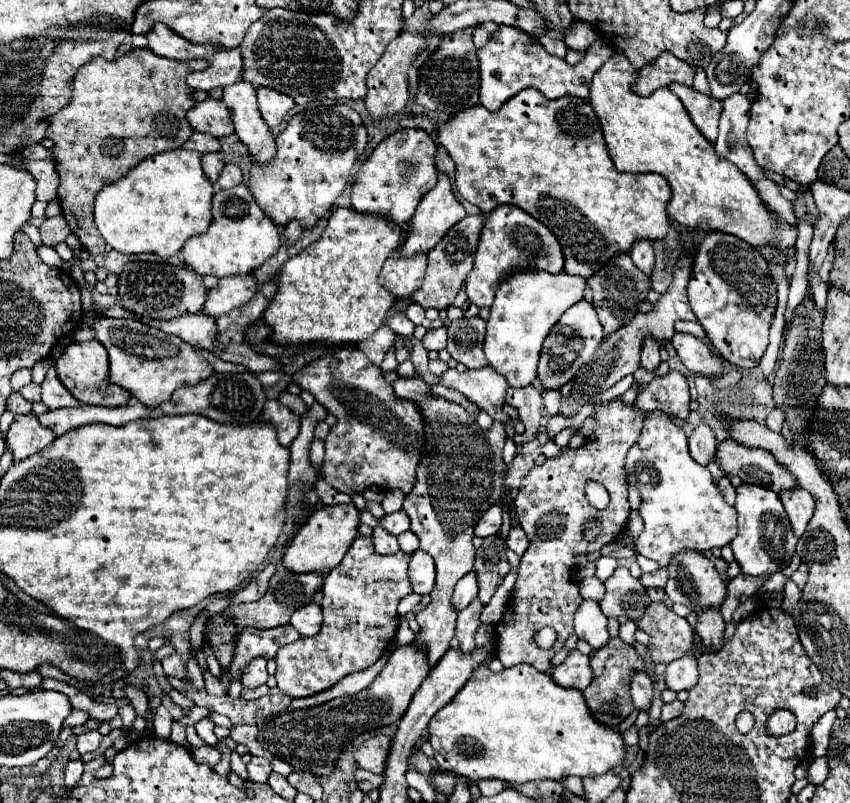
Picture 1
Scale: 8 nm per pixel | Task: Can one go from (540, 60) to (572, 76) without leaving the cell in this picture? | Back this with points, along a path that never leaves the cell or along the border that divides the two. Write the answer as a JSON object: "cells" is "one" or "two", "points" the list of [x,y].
{"cells":"one","points":[[556,64]]}

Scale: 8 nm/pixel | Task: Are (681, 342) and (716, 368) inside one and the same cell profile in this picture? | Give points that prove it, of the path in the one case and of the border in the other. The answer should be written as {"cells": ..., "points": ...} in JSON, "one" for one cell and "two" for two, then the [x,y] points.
{"cells":"one","points":[[694,361]]}

